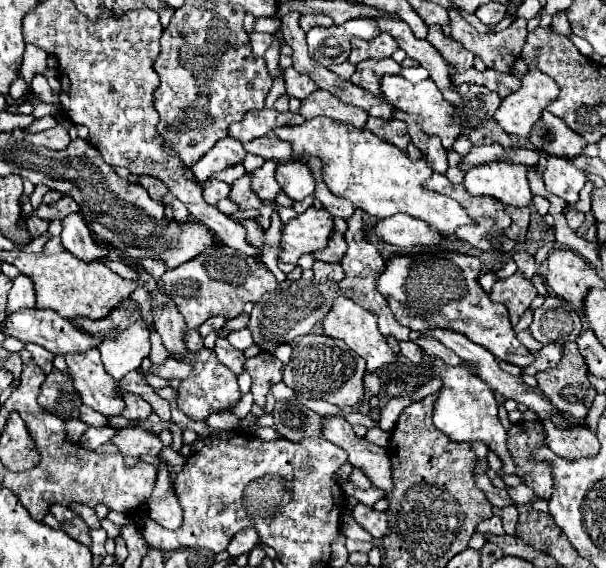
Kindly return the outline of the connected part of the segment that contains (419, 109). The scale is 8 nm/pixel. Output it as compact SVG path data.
M384 76L382 78L382 94L394 108L400 108L400 110L404 110L408 114L418 116L420 122L422 122L424 132L440 136L444 148L452 148L452 144L462 136L462 130L464 130L462 118L456 114L456 108L450 102L444 100L440 88L436 86L436 82L432 78L428 78L428 80L420 82L420 84L410 84L402 76Z

